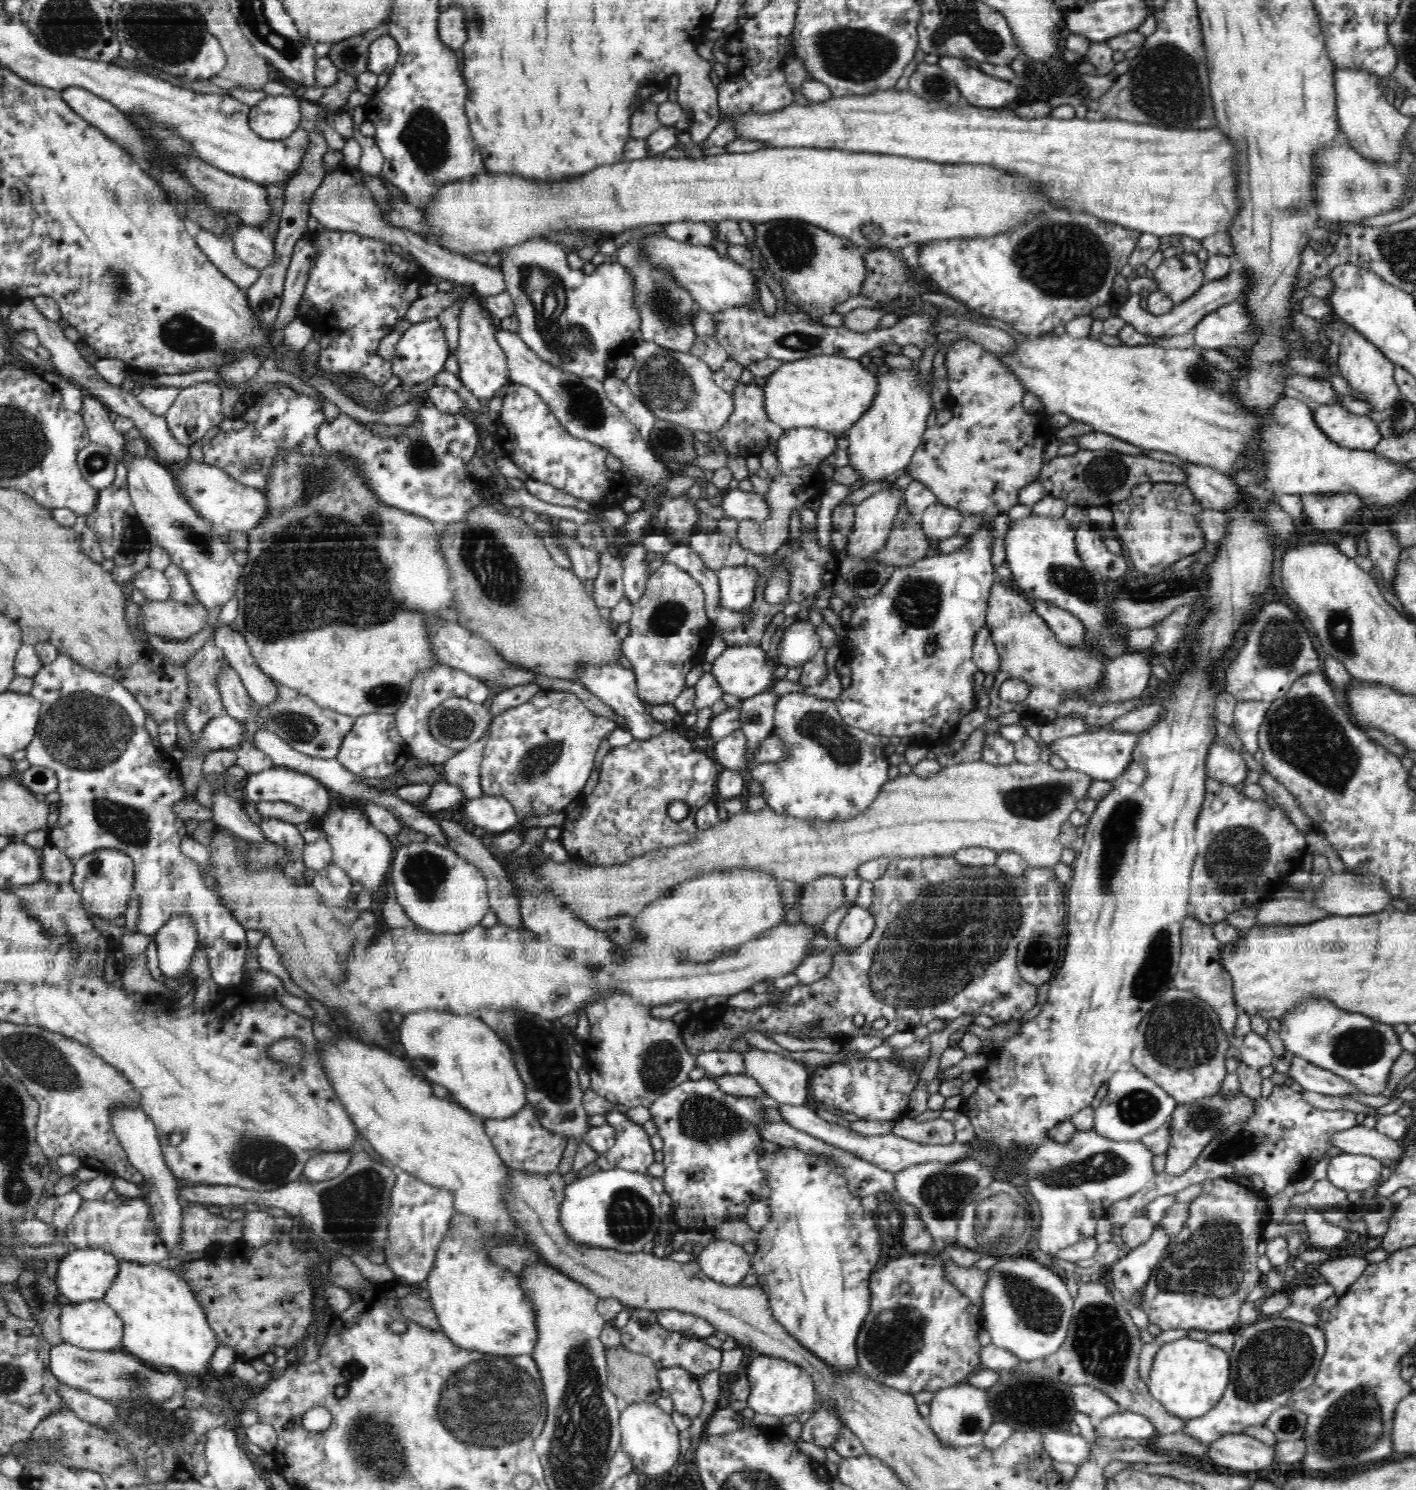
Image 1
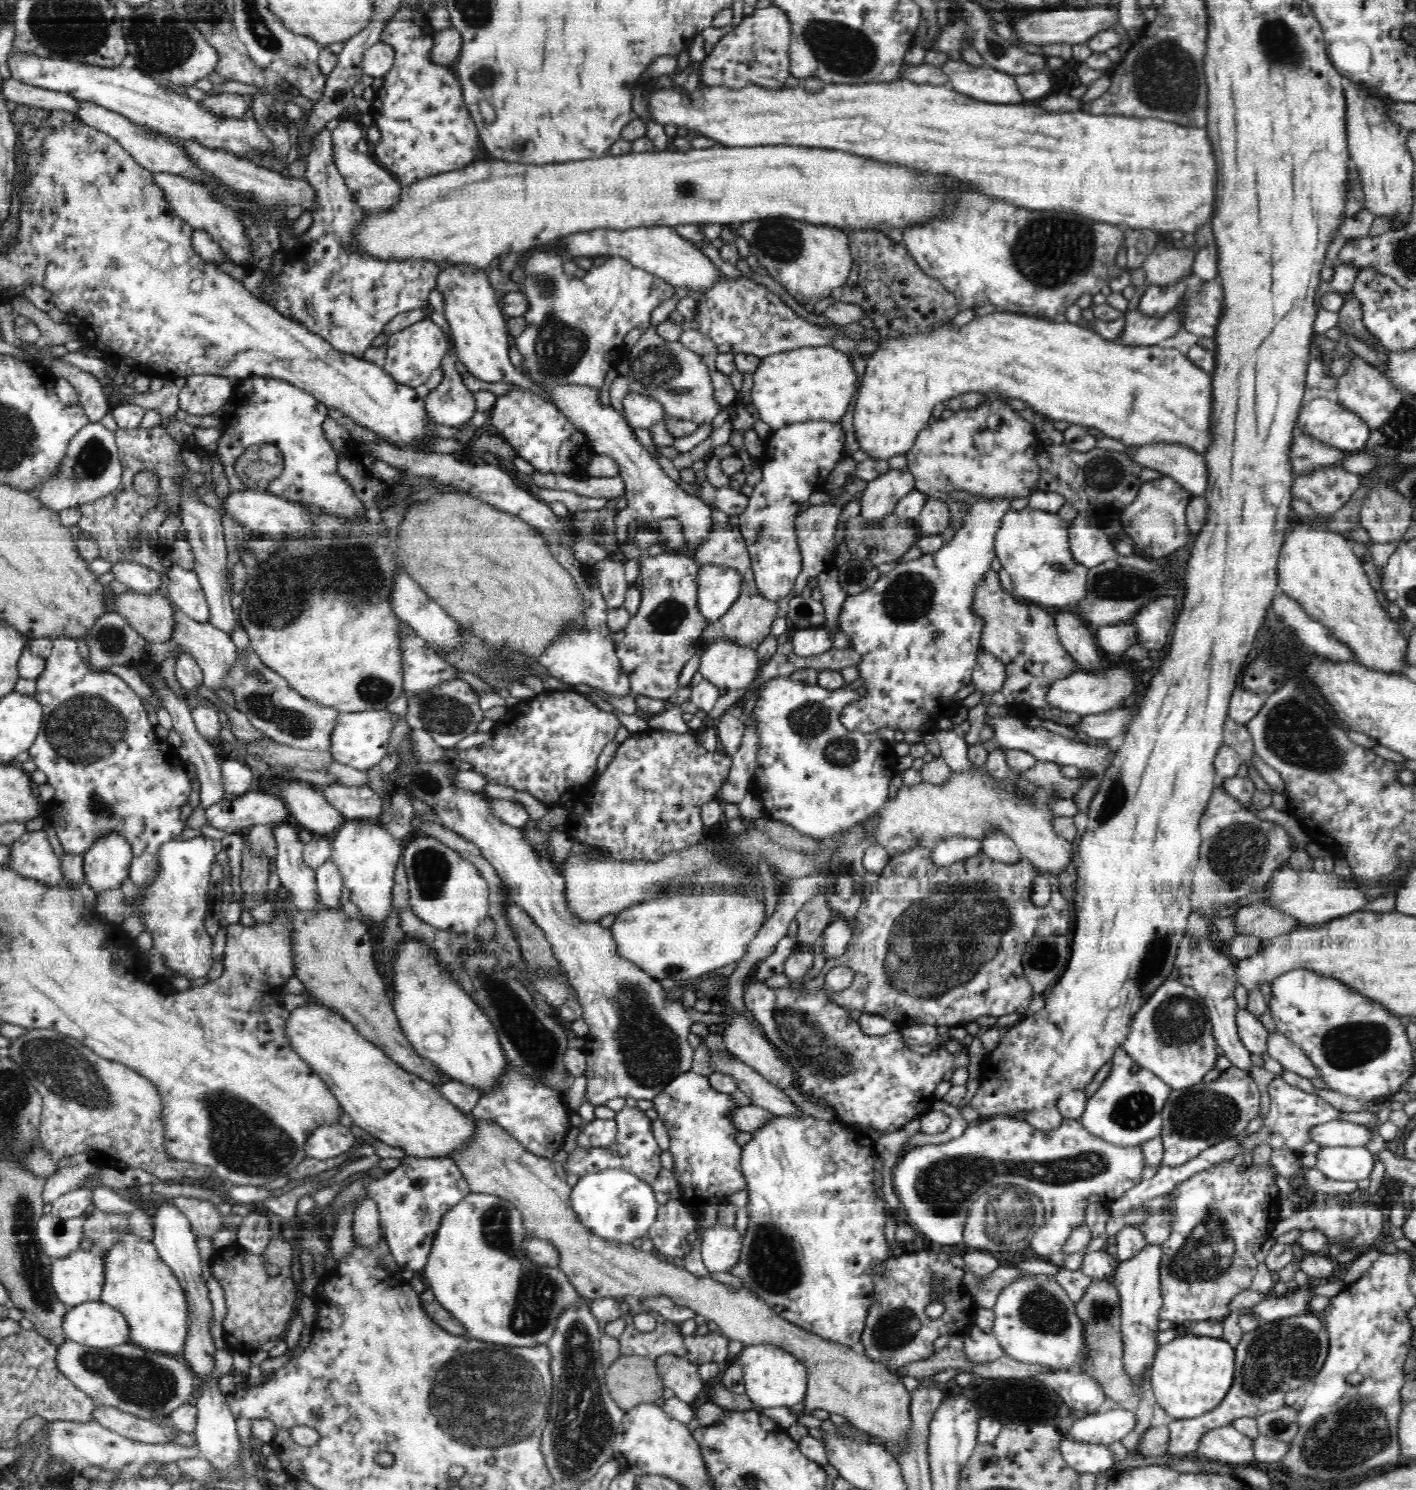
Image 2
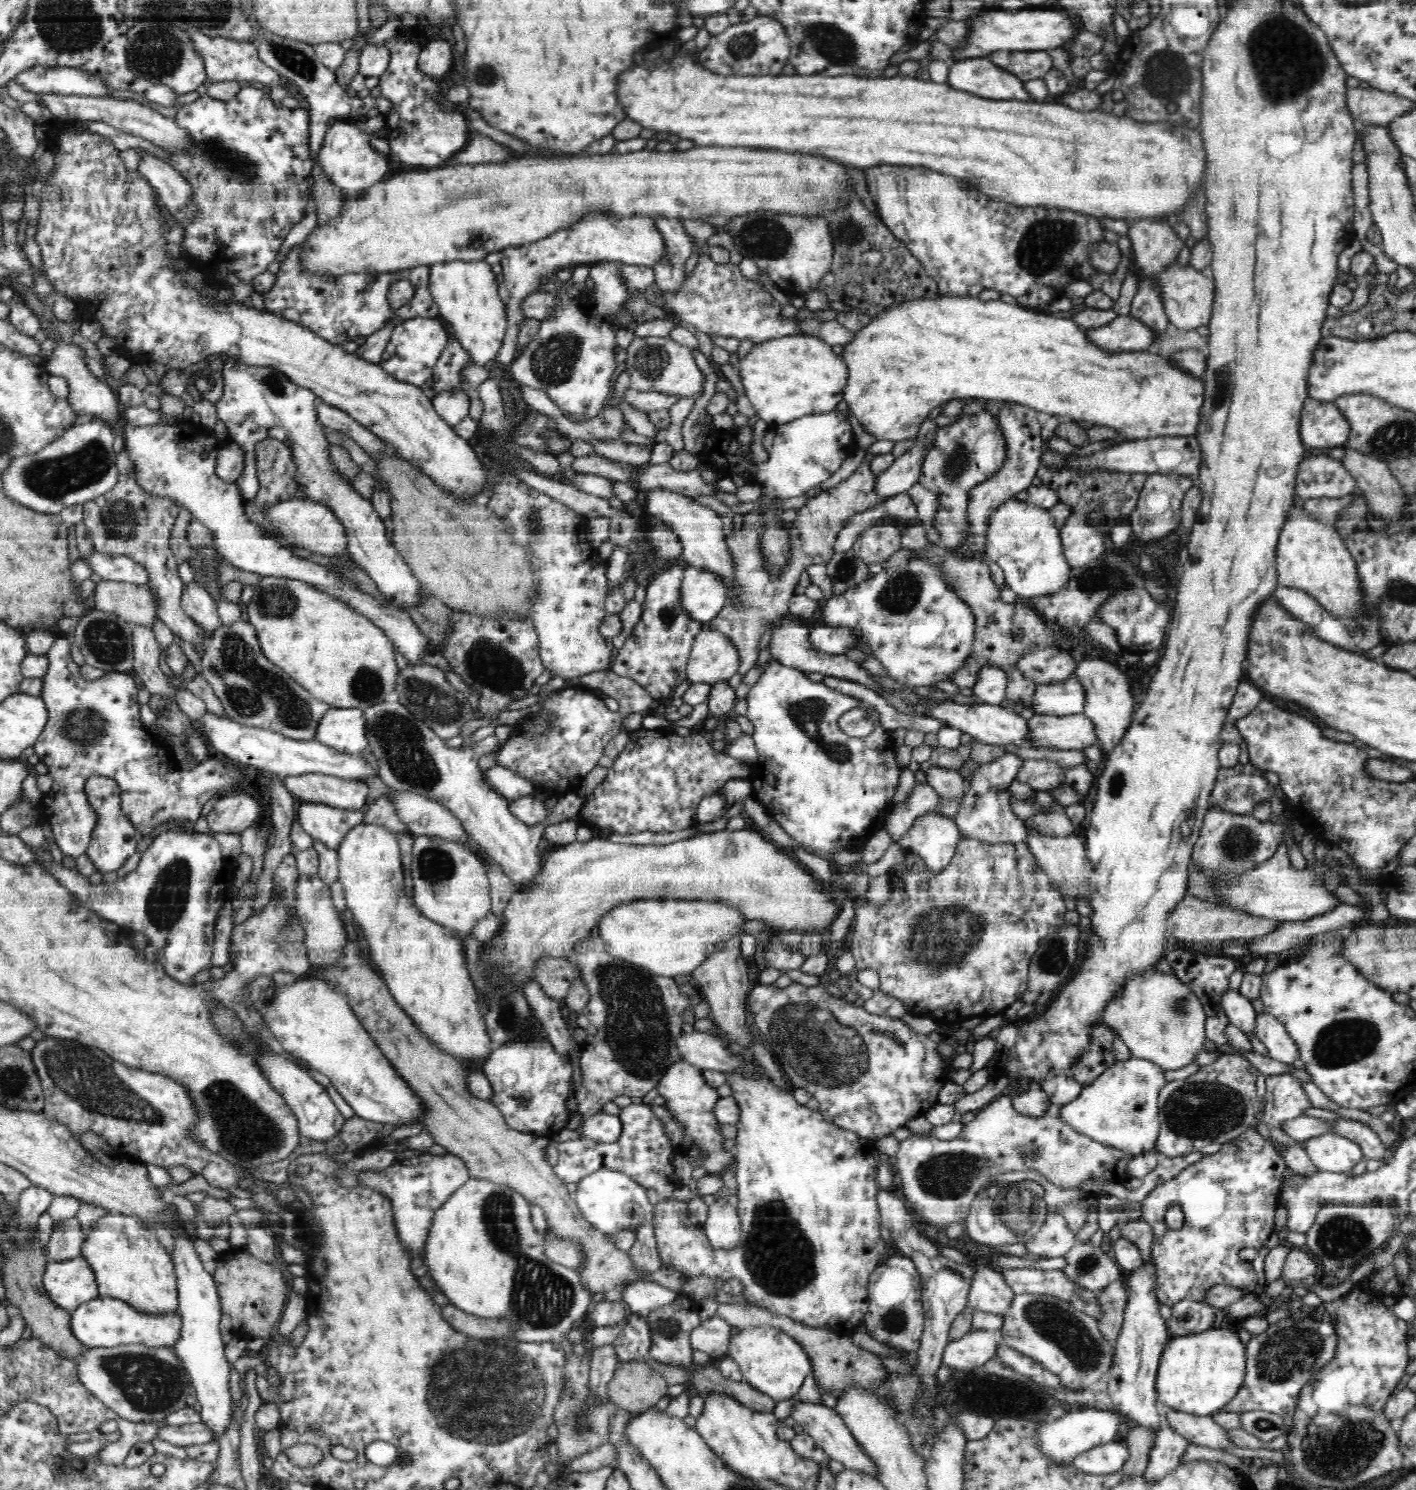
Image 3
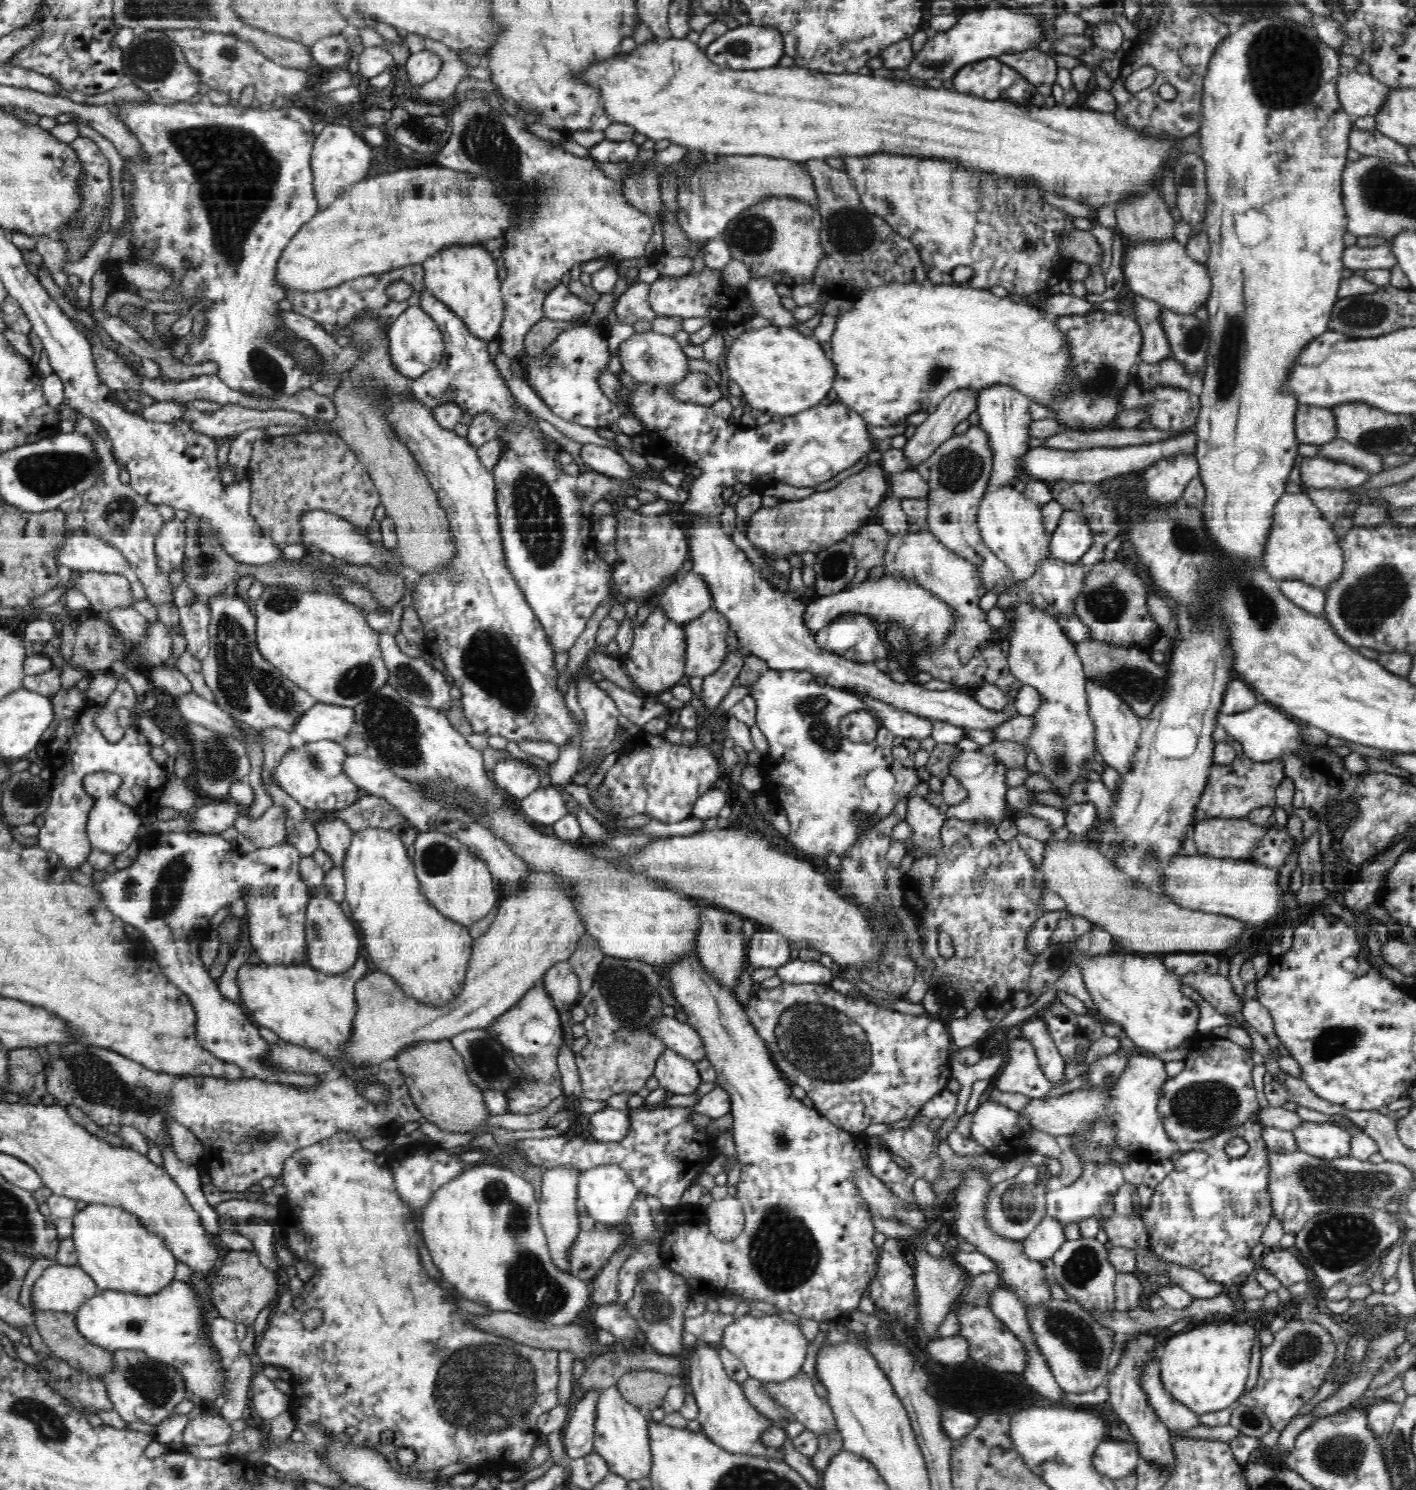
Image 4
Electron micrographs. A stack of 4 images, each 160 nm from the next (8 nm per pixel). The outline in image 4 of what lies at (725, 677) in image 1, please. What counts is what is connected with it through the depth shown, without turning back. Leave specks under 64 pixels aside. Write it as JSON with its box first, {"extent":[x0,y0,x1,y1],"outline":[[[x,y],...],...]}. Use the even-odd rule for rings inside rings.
{"extent":[683,607,730,679],"outline":[[[711,607],[683,627],[686,632],[686,679],[703,679],[714,674],[729,653],[726,649],[730,630],[728,619]]]}

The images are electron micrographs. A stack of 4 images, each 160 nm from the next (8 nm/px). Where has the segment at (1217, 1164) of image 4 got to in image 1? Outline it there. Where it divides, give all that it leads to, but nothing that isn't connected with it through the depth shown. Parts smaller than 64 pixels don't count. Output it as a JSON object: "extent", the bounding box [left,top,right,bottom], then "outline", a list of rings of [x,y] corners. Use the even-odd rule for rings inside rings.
{"extent":[1141,1177,1268,1333],"outline":[[[1212,1177],[1201,1183],[1199,1194],[1187,1204],[1187,1220],[1183,1229],[1171,1239],[1158,1266],[1153,1270],[1146,1288],[1144,1288],[1144,1304],[1141,1309],[1148,1314],[1148,1321],[1162,1331],[1191,1329],[1209,1333],[1233,1330],[1239,1321],[1239,1311],[1248,1298],[1248,1294],[1260,1283],[1260,1270],[1256,1262],[1260,1254],[1256,1251],[1260,1238],[1263,1237],[1264,1226],[1268,1224],[1266,1202],[1254,1200],[1254,1190],[1234,1180]]]}

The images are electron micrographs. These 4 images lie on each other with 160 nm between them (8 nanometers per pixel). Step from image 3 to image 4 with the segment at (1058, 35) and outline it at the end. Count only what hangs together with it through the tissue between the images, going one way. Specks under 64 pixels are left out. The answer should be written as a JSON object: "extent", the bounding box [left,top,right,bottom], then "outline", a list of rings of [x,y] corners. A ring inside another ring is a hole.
{"extent":[908,5,1044,82],"outline":[[[990,5],[986,8],[976,9],[958,20],[952,28],[936,34],[928,40],[928,44],[912,58],[908,66],[908,74],[922,78],[926,82],[940,82],[952,79],[962,67],[982,58],[999,57],[1001,54],[1014,52],[1026,52],[1032,46],[1044,45],[1044,33],[1042,33],[1041,22],[1036,15],[1018,14],[1012,12],[1008,7]]]}

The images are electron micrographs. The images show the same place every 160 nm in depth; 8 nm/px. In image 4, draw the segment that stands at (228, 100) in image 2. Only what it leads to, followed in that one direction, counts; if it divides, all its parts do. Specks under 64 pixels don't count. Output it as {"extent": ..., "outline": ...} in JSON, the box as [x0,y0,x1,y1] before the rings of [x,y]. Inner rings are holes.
{"extent":[113,98,318,396],"outline":[[[155,98],[150,99],[146,103],[127,102],[124,104],[113,104],[115,106],[115,118],[126,126],[131,134],[138,137],[138,144],[140,151],[142,151],[143,159],[123,158],[124,169],[129,172],[134,179],[134,192],[128,196],[128,205],[130,205],[130,213],[134,213],[134,218],[130,224],[125,228],[125,234],[132,236],[131,244],[136,244],[138,248],[142,246],[152,246],[156,250],[156,256],[150,258],[150,262],[154,264],[162,264],[166,268],[170,268],[174,272],[174,284],[182,286],[182,294],[184,298],[196,296],[200,300],[212,300],[216,302],[216,306],[212,310],[206,312],[206,330],[204,334],[192,342],[192,346],[188,348],[188,354],[183,358],[186,365],[196,365],[198,362],[215,363],[218,364],[219,372],[217,376],[226,385],[238,392],[246,392],[251,396],[267,396],[270,395],[286,395],[297,396],[300,392],[309,390],[313,383],[316,382],[314,378],[315,368],[309,368],[307,364],[299,364],[297,356],[293,350],[289,350],[287,345],[299,345],[303,342],[300,337],[296,335],[284,323],[282,312],[278,316],[278,308],[276,304],[280,300],[284,300],[286,291],[282,287],[275,284],[275,265],[282,254],[285,246],[292,240],[292,237],[302,228],[303,224],[311,219],[318,212],[317,200],[314,192],[314,175],[311,174],[310,156],[311,150],[314,149],[316,137],[312,128],[314,128],[314,121],[308,112],[299,107],[281,107],[276,110],[270,107],[261,107],[260,105],[253,105],[250,107],[242,107],[241,105],[232,105],[230,102],[227,105],[216,105],[209,101],[193,102],[165,102]],[[278,334],[285,334],[285,339],[272,341]]]}

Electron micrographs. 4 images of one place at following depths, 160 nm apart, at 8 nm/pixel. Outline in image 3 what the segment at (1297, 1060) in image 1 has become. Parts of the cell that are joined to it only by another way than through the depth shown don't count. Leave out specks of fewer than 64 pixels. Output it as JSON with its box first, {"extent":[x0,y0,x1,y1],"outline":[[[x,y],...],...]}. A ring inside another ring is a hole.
{"extent":[1254,1012,1300,1064],"outline":[[[1268,1012],[1258,1013],[1254,1022],[1255,1035],[1266,1045],[1270,1058],[1279,1060],[1284,1064],[1294,1064],[1300,1060],[1298,1047],[1294,1039],[1286,1032],[1286,1027],[1278,1022],[1275,1016]]]}

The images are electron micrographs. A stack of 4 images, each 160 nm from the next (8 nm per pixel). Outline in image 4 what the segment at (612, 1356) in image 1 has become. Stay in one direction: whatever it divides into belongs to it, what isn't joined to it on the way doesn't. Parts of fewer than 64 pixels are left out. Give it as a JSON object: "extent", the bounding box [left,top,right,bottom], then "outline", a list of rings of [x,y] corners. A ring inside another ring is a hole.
{"extent":[617,1369,671,1413],"outline":[[[638,1369],[622,1376],[617,1383],[621,1395],[644,1413],[658,1408],[669,1392],[671,1378],[653,1370]]]}

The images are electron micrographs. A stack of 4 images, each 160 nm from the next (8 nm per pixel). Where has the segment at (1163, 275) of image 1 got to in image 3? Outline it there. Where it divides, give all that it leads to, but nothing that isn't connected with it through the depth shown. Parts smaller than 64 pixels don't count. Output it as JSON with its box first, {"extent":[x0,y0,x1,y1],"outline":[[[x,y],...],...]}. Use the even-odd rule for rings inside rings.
{"extent":[1130,217,1185,273],"outline":[[[1135,217],[1136,222],[1130,226],[1131,244],[1133,245],[1132,254],[1136,254],[1133,264],[1141,265],[1146,273],[1157,273],[1160,269],[1176,261],[1178,254],[1184,248],[1185,241],[1180,239],[1172,227],[1162,222],[1156,222],[1150,217]]]}

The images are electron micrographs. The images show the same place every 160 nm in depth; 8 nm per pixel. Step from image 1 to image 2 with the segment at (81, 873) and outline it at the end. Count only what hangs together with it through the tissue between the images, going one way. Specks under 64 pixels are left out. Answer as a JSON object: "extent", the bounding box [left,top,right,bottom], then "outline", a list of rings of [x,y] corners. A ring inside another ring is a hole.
{"extent":[82,833,133,896],"outline":[[[104,833],[82,856],[84,881],[97,896],[105,891],[119,890],[129,878],[133,852],[130,842],[120,833]]]}

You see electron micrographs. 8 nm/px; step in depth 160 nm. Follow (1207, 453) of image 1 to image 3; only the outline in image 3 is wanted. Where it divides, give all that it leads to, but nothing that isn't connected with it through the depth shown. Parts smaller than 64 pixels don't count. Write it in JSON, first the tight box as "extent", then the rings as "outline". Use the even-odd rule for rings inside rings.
{"extent":[843,294,1204,442],"outline":[[[942,294],[940,298],[918,298],[912,302],[900,302],[894,308],[888,308],[886,312],[878,314],[876,320],[870,322],[862,332],[856,334],[856,340],[846,346],[843,363],[848,366],[848,386],[844,386],[843,402],[848,402],[848,408],[864,430],[876,437],[876,440],[891,440],[892,442],[902,442],[902,440],[915,439],[919,434],[920,426],[928,420],[930,412],[940,404],[946,404],[955,399],[981,399],[1004,401],[1008,403],[1018,403],[1030,405],[1034,411],[1056,415],[1060,419],[1069,419],[1073,422],[1082,421],[1090,425],[1109,427],[1118,430],[1120,437],[1128,441],[1149,439],[1162,436],[1195,436],[1201,420],[1201,409],[1203,403],[1204,387],[1200,379],[1195,379],[1186,375],[1180,368],[1166,359],[1164,356],[1154,354],[1150,350],[1133,352],[1132,354],[1110,354],[1094,347],[1087,342],[1085,330],[1078,323],[1070,318],[1053,317],[1050,312],[1026,309],[1025,307],[1012,306],[1012,304],[997,300],[980,301],[976,296],[961,296]]]}

